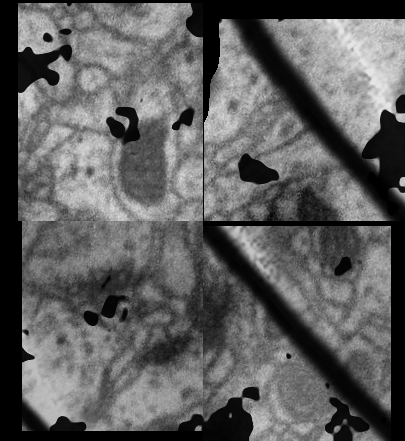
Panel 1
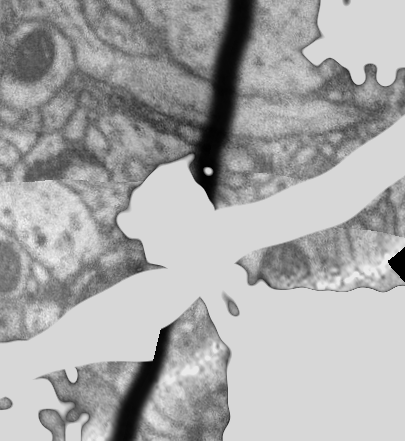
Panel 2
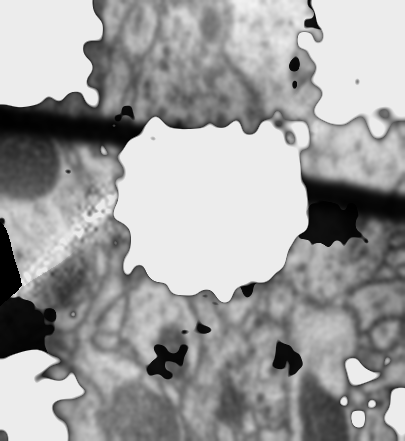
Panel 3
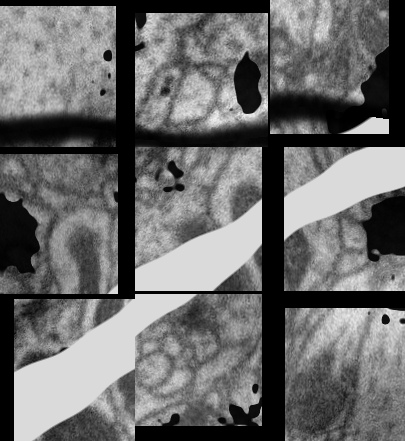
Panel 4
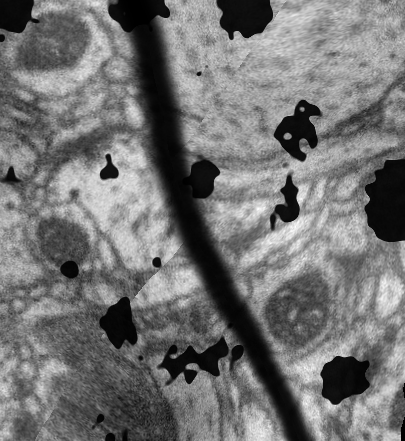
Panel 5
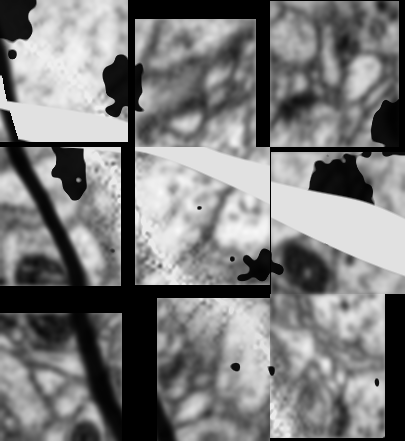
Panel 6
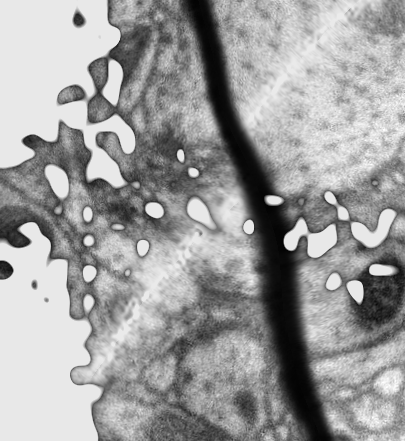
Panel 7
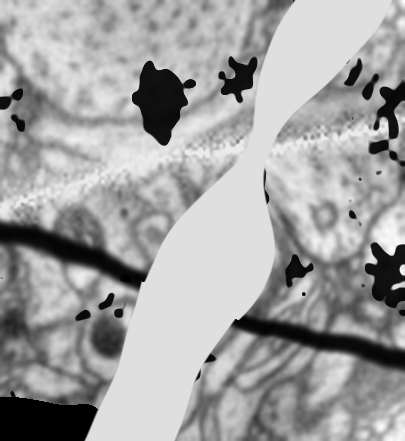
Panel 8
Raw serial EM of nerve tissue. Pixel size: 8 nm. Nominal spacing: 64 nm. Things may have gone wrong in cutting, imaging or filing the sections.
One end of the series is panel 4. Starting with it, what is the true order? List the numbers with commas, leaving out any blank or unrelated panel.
4, 3, 1, 7, 6, 8, 2, 5

